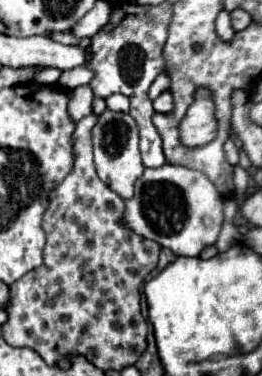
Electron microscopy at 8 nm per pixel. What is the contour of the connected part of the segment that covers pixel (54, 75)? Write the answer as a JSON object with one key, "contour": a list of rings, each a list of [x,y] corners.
{"contour":[[[46,68],[42,74],[38,74],[34,80],[36,82],[42,82],[42,84],[54,84],[54,82],[58,82],[60,80],[60,76],[62,76],[62,70],[58,70],[58,68]]]}

